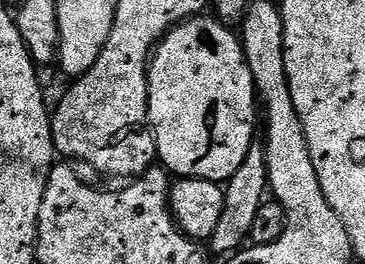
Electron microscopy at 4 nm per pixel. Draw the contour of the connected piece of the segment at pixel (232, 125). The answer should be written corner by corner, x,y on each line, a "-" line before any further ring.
197,17
187,19
173,27
156,45
148,64
148,125
156,139
156,153
159,162
173,176
181,179
205,179
211,183
223,184
234,173
238,173
238,165
246,161
246,153
250,153
250,145
258,135
258,100
256,97
256,82
250,73
250,65
244,56
244,44
237,32
231,26
225,25
219,18

